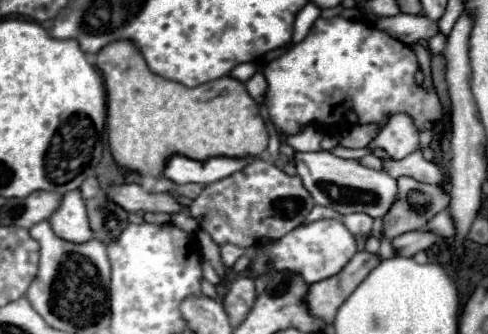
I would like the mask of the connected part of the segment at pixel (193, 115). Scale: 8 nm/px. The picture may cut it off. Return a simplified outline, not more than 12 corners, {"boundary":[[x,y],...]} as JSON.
{"boundary":[[129,41],[97,53],[115,165],[161,177],[173,153],[257,157],[243,83],[185,87]]}

